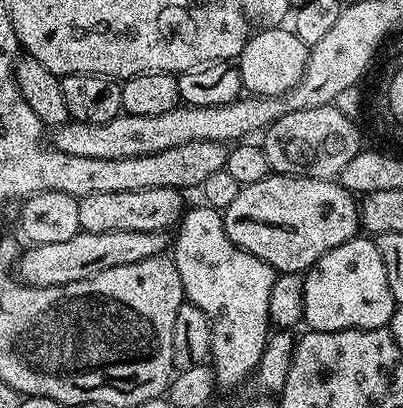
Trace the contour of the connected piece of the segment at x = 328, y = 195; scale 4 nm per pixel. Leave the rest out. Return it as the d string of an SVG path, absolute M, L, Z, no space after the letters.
M272 173L258 183L242 185L230 207L222 210L226 235L237 247L262 259L277 274L303 274L326 251L346 243L361 232L360 207L339 180L289 177Z

